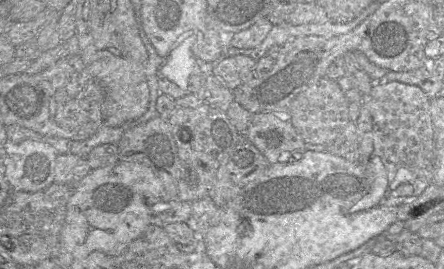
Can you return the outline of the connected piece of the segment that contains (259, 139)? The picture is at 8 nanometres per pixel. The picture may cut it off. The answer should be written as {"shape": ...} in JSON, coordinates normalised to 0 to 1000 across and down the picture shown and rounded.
{"shape":[[[615,416],[570,424],[554,491],[559,524],[579,546],[608,610],[626,606],[628,580],[637,565],[660,569],[655,595],[646,602],[651,606],[669,599],[680,584],[680,572],[691,561],[687,554],[687,524],[658,457],[651,446],[631,442]]]}

